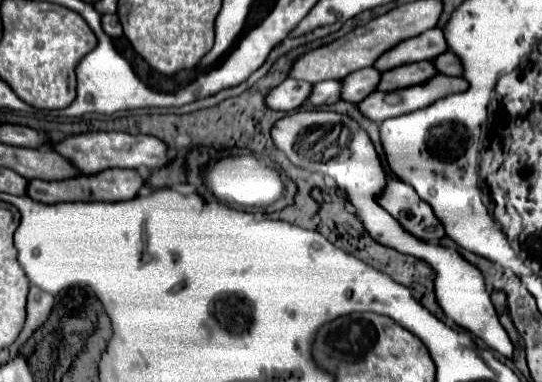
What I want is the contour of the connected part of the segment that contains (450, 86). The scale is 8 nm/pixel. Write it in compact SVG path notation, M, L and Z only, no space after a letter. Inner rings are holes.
M439 74L427 80L425 84L409 86L395 92L373 92L359 104L359 110L367 118L375 122L383 122L387 118L395 118L407 112L415 112L419 108L427 108L435 100L441 100L443 96L449 96L455 92L465 92L467 88L469 86L465 78L451 78L451 76Z

